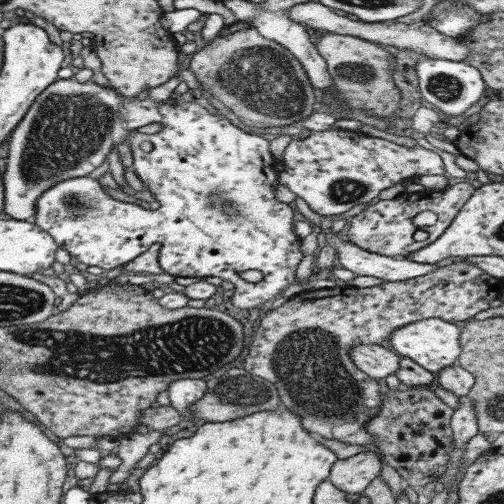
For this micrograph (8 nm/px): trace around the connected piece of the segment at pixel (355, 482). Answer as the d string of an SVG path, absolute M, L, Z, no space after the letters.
M360 452L343 460L337 459L326 480L341 492L357 494L363 492L375 476L379 475L380 469L380 460L375 453Z

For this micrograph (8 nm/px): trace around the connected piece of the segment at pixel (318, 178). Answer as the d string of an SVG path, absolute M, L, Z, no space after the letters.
M332 129L309 132L309 136L303 139L291 139L283 151L281 160L282 170L277 174L277 184L286 186L319 216L337 216L351 210L357 204L366 206L377 200L381 190L391 188L400 180L445 174L439 155L417 144L405 147L378 137Z

